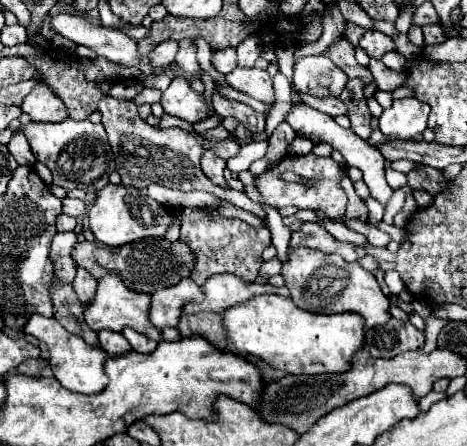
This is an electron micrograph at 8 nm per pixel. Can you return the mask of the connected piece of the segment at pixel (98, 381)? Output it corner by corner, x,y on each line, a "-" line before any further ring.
42,315
30,317
30,321
24,327
24,333
32,335
38,341
48,345
50,367
54,371
54,377
60,381
60,385
64,389
84,393
84,395
96,395
96,393
104,391
104,387
108,385
108,375
104,373
104,361
108,355
100,347
92,347
82,337
68,333
54,317
50,317
50,319
42,317

